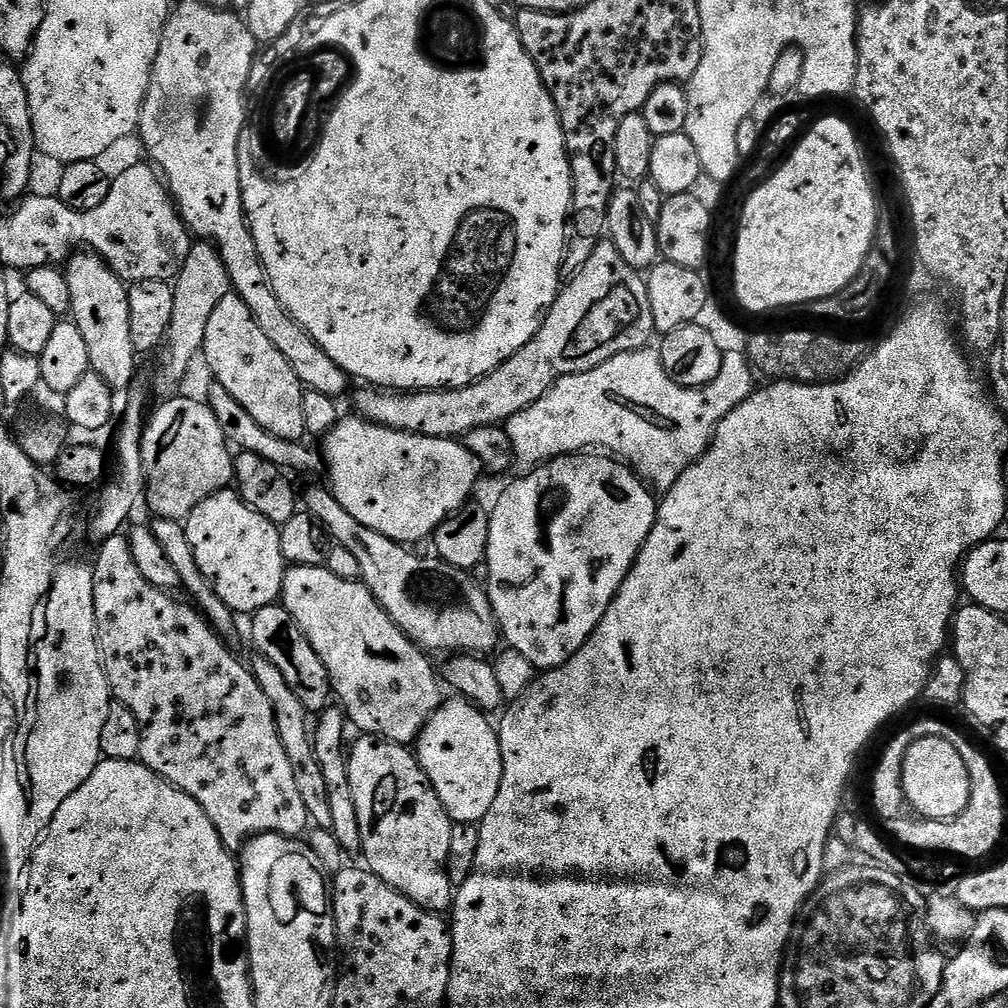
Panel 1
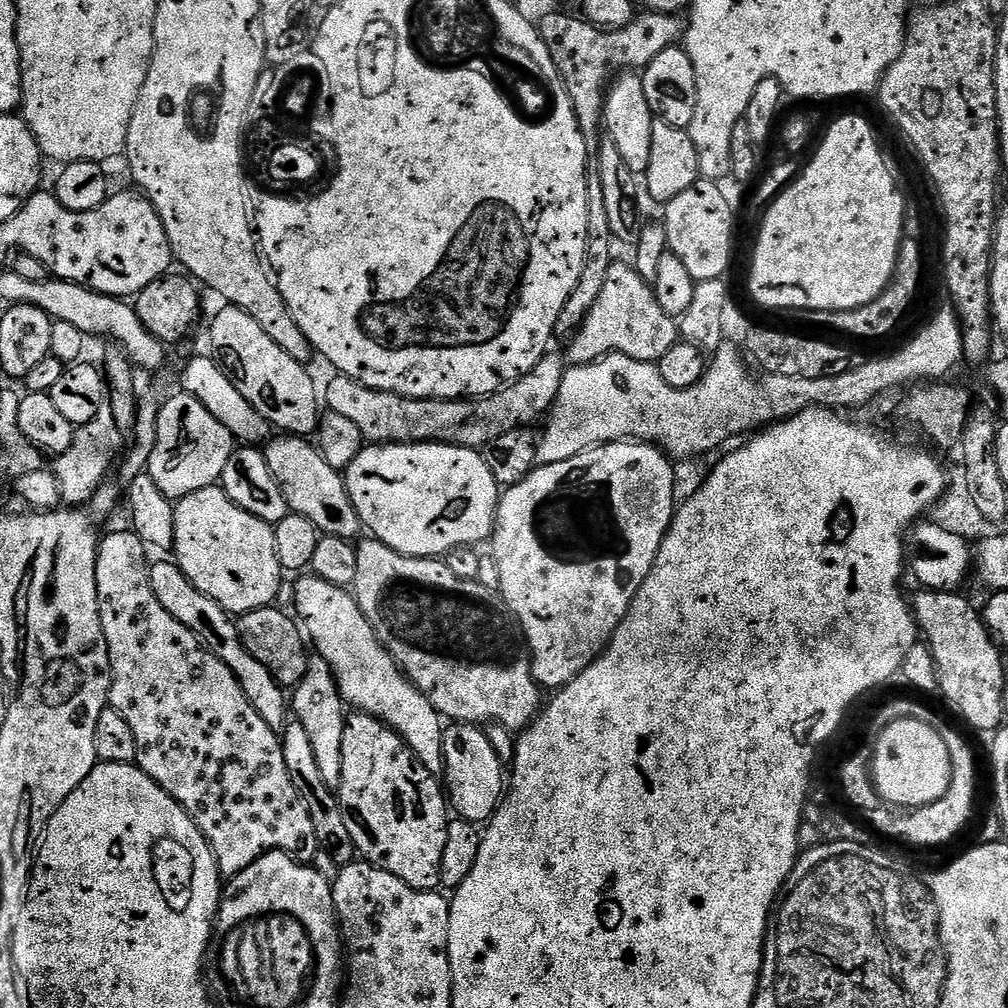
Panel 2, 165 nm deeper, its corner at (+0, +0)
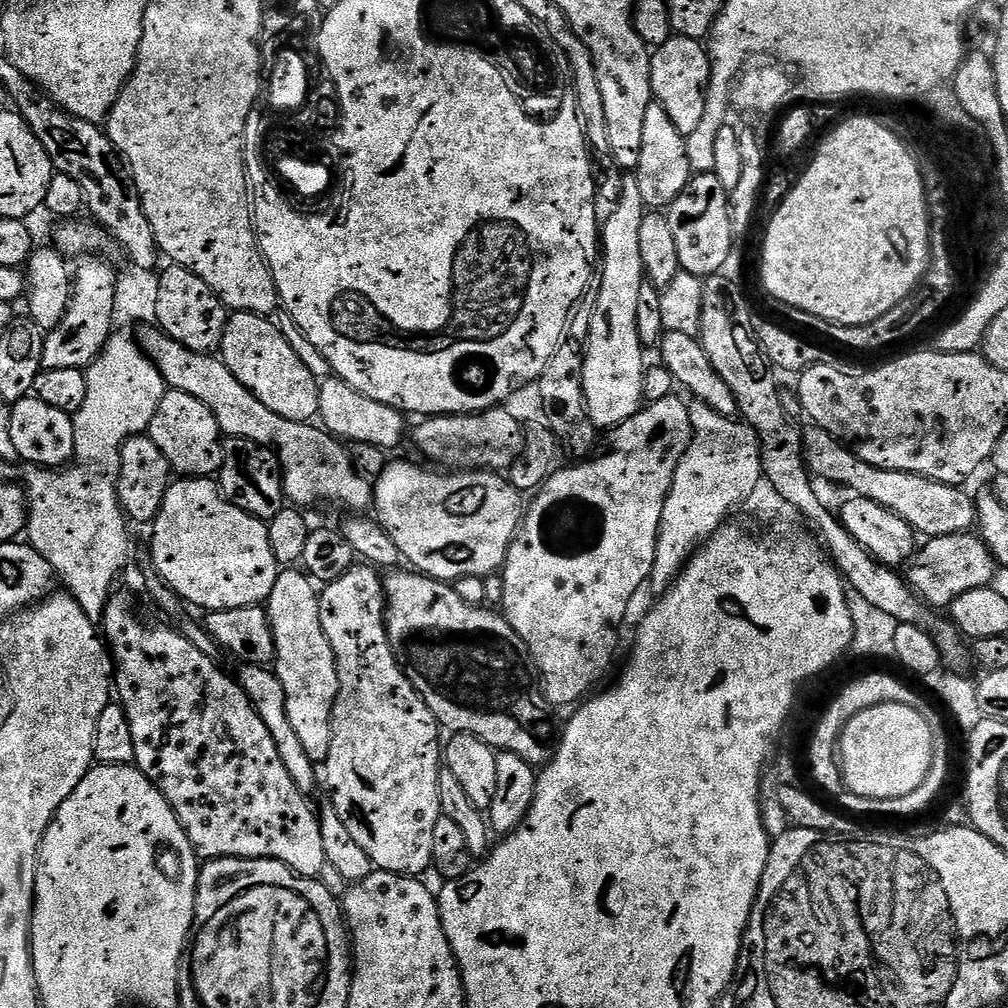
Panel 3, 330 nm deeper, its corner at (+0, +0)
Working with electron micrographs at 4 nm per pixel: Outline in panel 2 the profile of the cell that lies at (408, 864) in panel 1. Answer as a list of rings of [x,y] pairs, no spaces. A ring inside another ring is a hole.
[[[360,710],[347,717],[342,734],[342,778],[338,789],[340,807],[344,809],[346,827],[354,838],[357,853],[375,868],[394,874],[406,886],[430,892],[441,887],[442,850],[450,823],[450,804],[441,781],[422,766],[408,747],[407,740],[388,727],[383,720]]]

